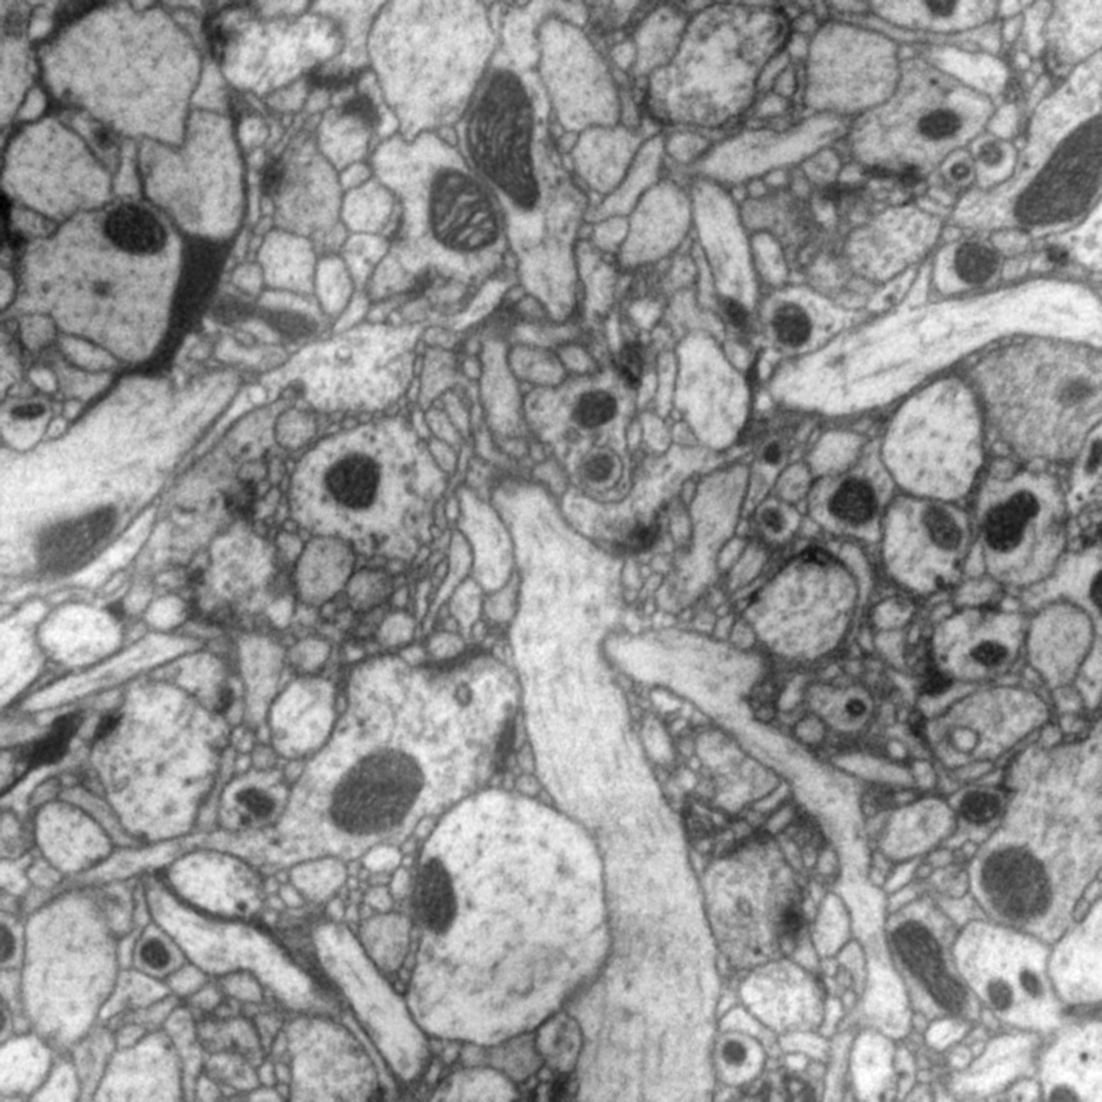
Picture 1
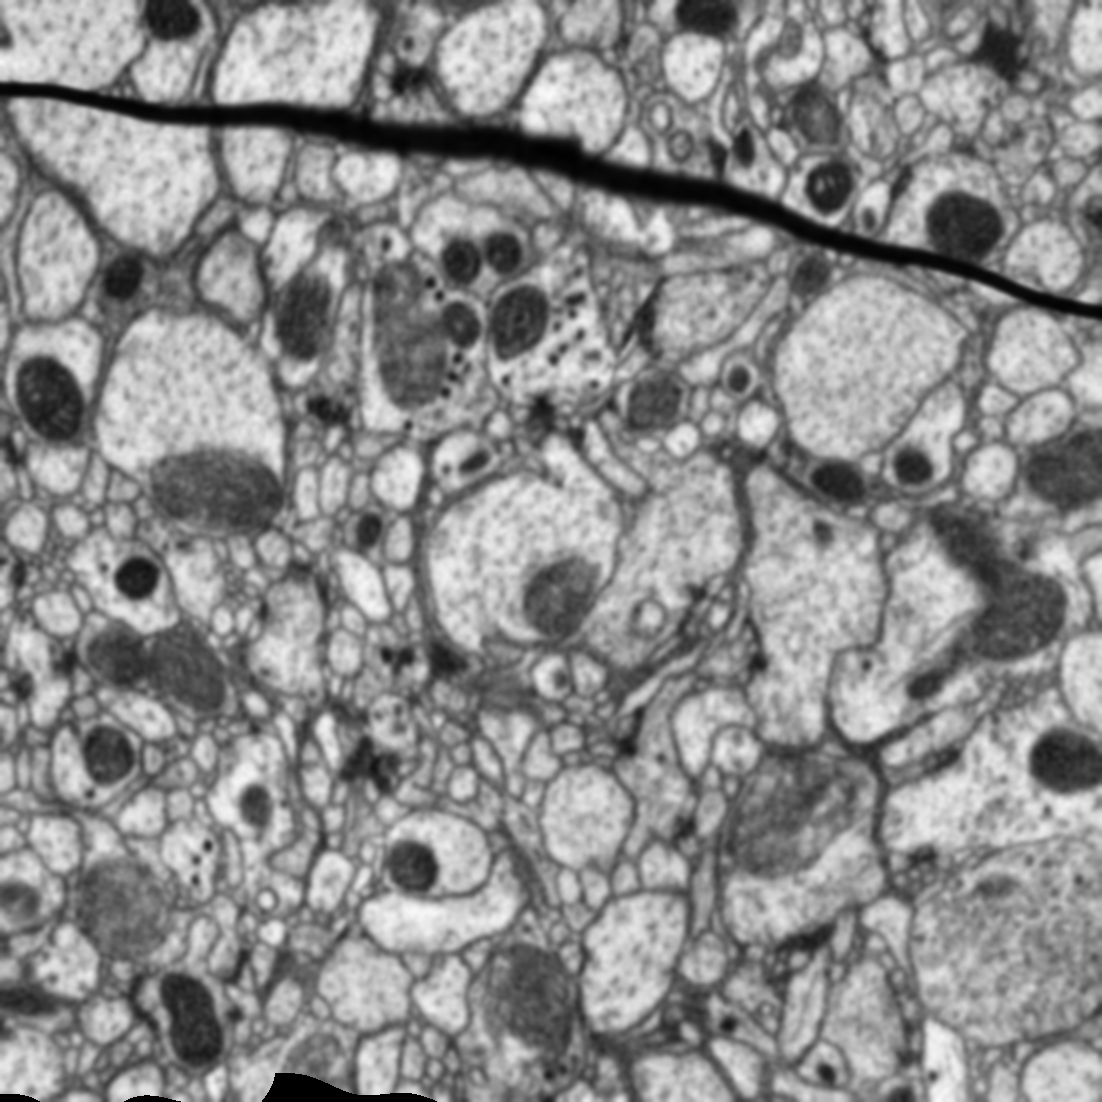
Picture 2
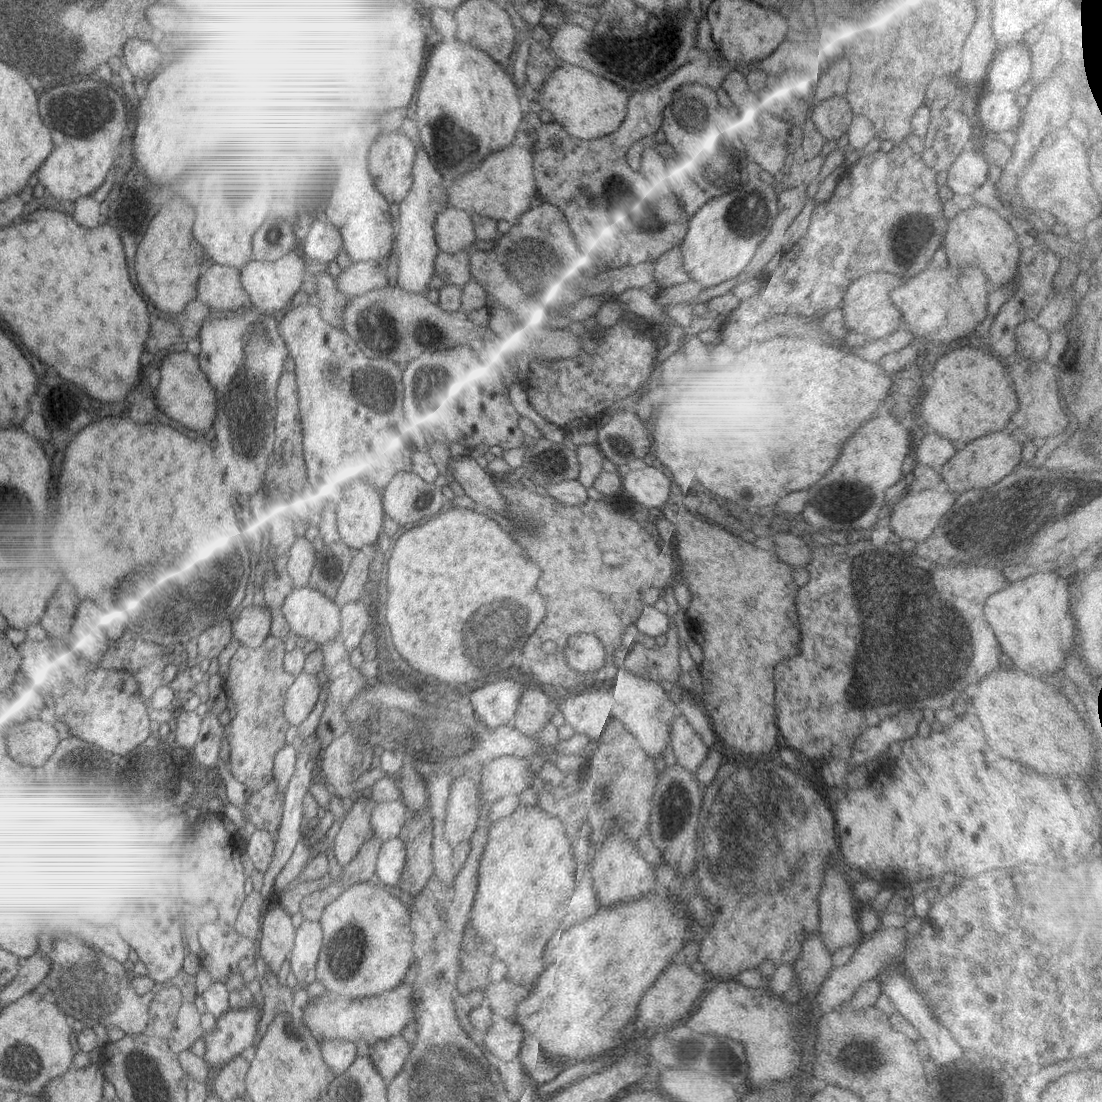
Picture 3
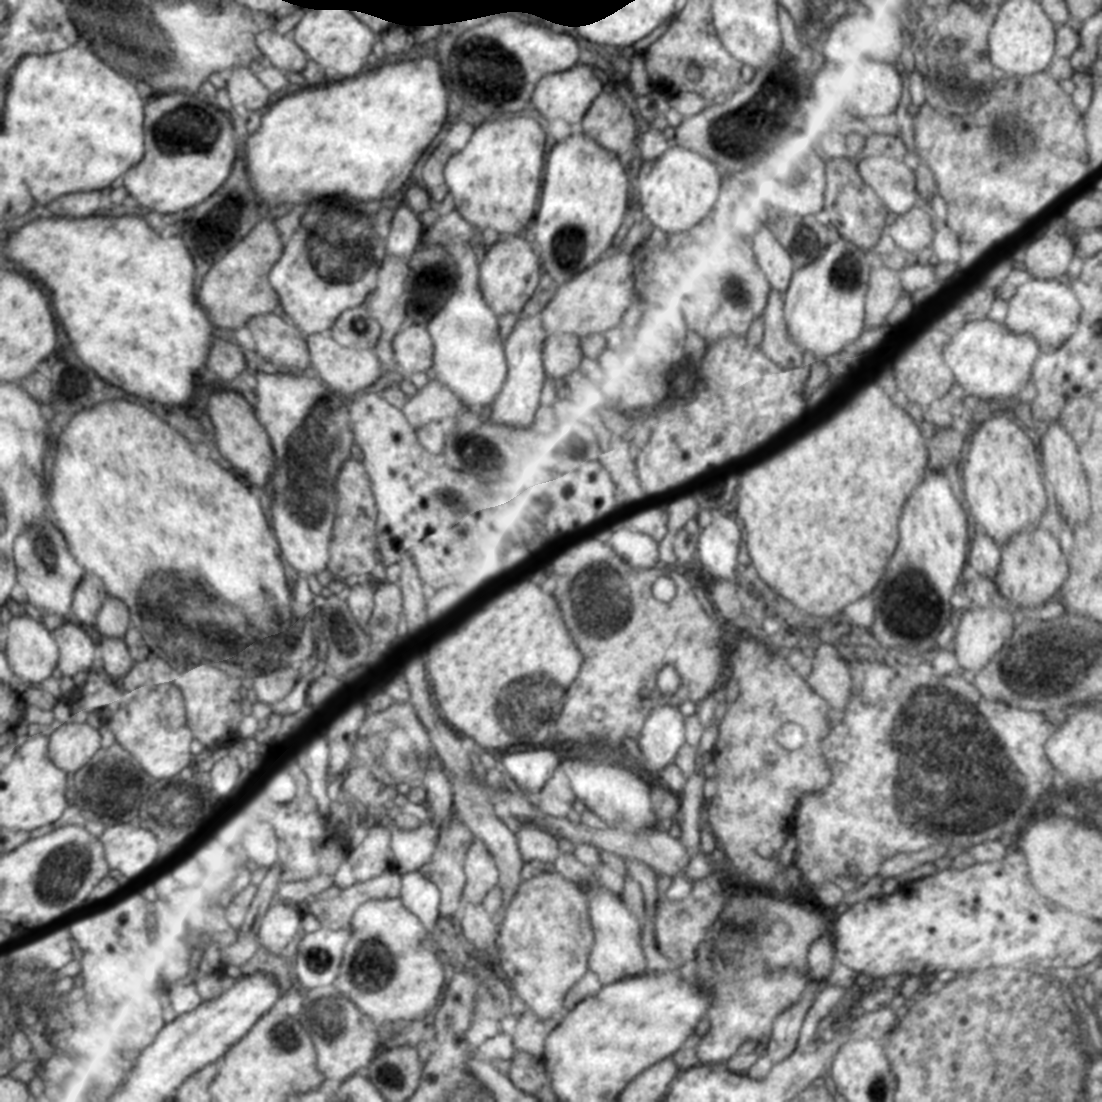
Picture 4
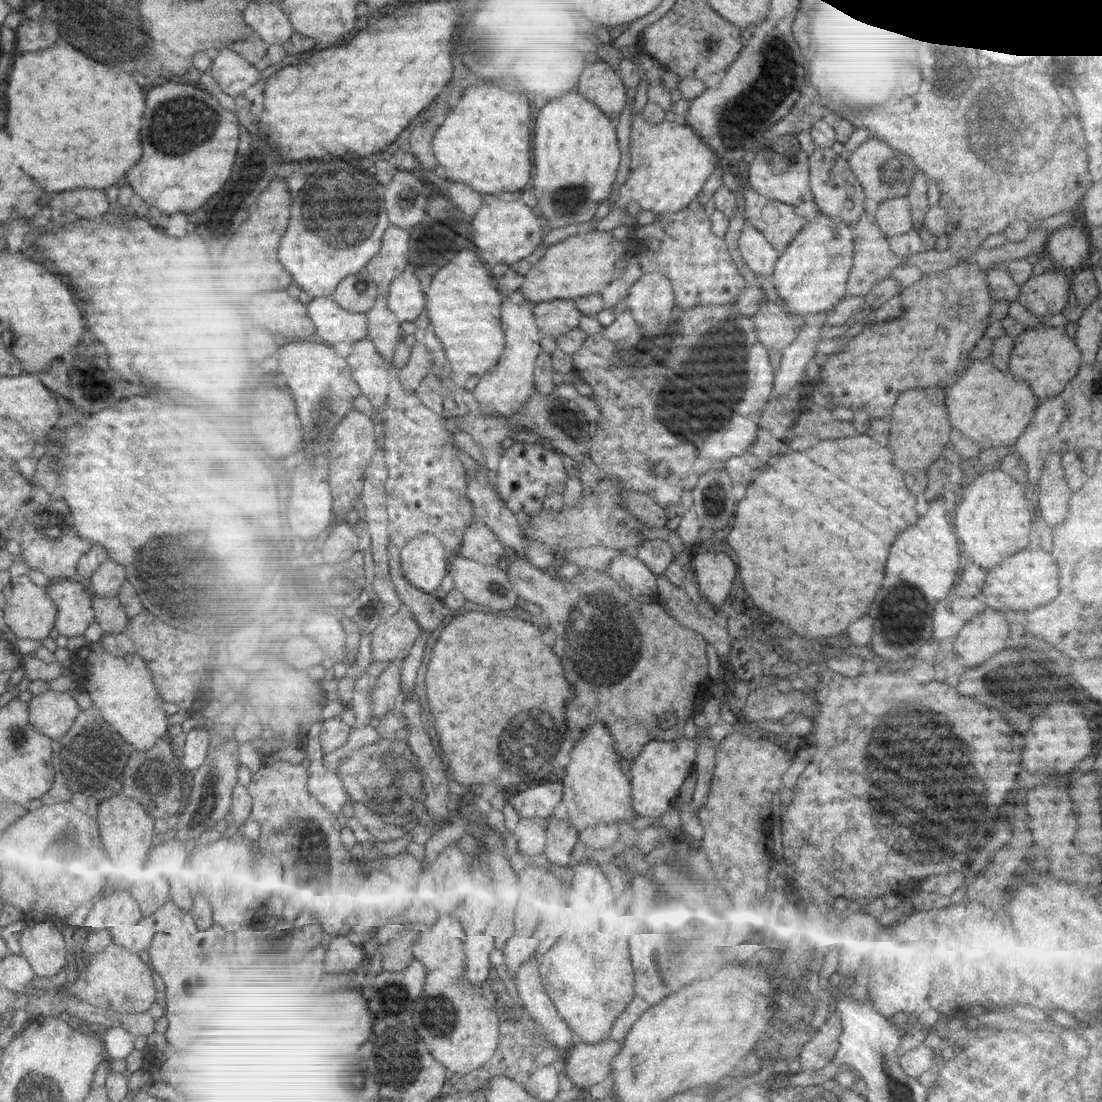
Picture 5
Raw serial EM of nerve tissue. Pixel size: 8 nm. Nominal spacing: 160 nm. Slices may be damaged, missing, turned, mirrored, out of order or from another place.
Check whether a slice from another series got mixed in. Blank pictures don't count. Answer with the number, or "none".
1

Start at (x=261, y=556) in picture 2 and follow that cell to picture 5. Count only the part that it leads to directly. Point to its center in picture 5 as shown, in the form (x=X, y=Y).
(x=301, y=652)

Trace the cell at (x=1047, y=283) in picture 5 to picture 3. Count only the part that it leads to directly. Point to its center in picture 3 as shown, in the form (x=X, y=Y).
(x=971, y=171)

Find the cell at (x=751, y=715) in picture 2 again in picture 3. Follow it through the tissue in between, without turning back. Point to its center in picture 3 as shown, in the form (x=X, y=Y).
(x=645, y=707)

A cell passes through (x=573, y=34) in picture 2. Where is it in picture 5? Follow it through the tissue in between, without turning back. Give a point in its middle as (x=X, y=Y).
(x=600, y=84)

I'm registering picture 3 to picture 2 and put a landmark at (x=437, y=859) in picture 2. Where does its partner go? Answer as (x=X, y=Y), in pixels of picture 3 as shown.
(x=360, y=946)

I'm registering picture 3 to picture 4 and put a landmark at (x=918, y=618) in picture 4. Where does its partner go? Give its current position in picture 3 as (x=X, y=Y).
(x=865, y=497)

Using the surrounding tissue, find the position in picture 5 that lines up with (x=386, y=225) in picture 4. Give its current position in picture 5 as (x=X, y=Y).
(x=379, y=190)

